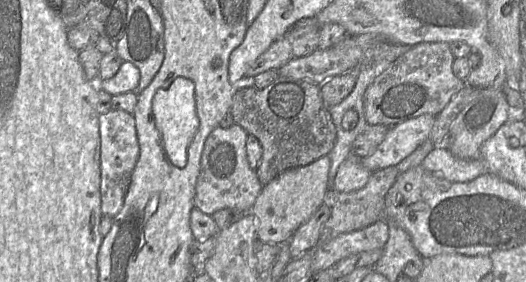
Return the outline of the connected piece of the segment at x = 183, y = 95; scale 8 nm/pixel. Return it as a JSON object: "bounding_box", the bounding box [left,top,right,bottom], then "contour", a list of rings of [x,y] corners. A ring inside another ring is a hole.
{"bounding_box":[152,77,199,168],"contour":[[[177,77],[168,88],[159,89],[152,101],[162,146],[170,161],[179,168],[183,168],[187,164],[188,147],[199,127],[194,94],[194,82],[184,77]]]}

